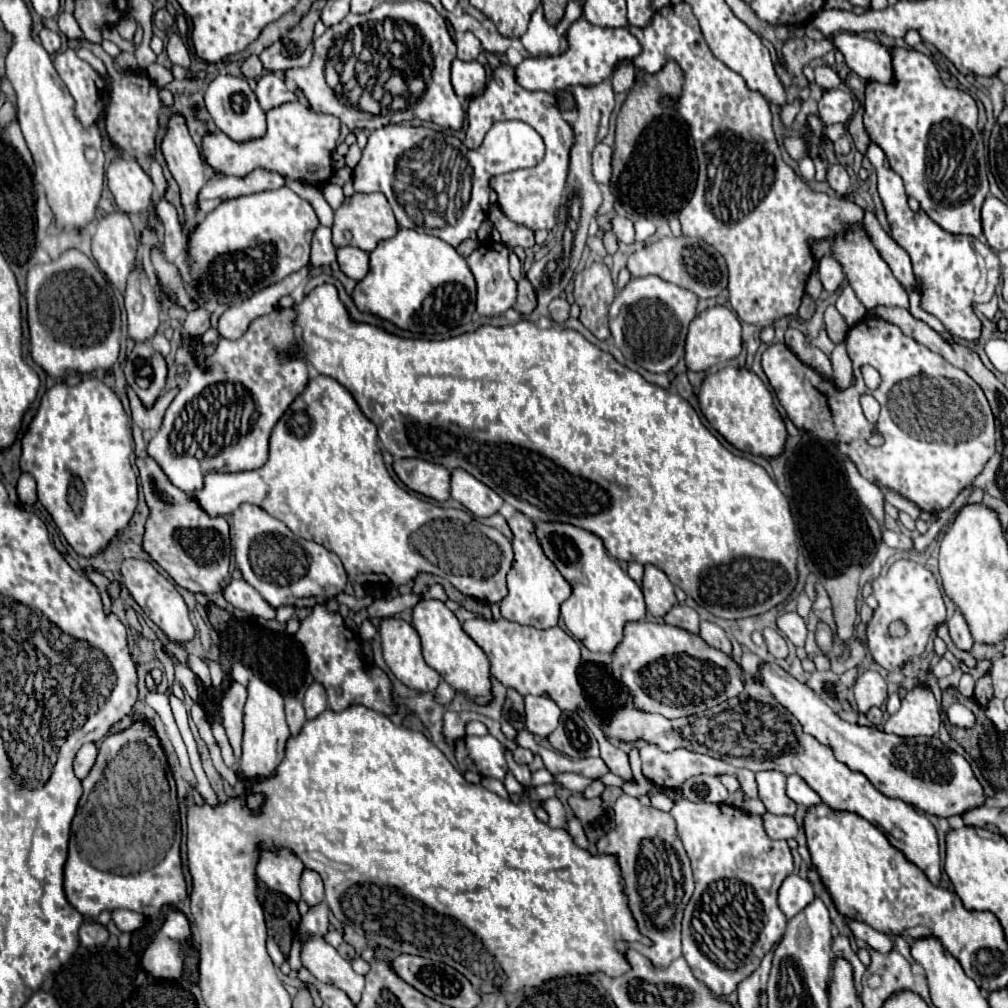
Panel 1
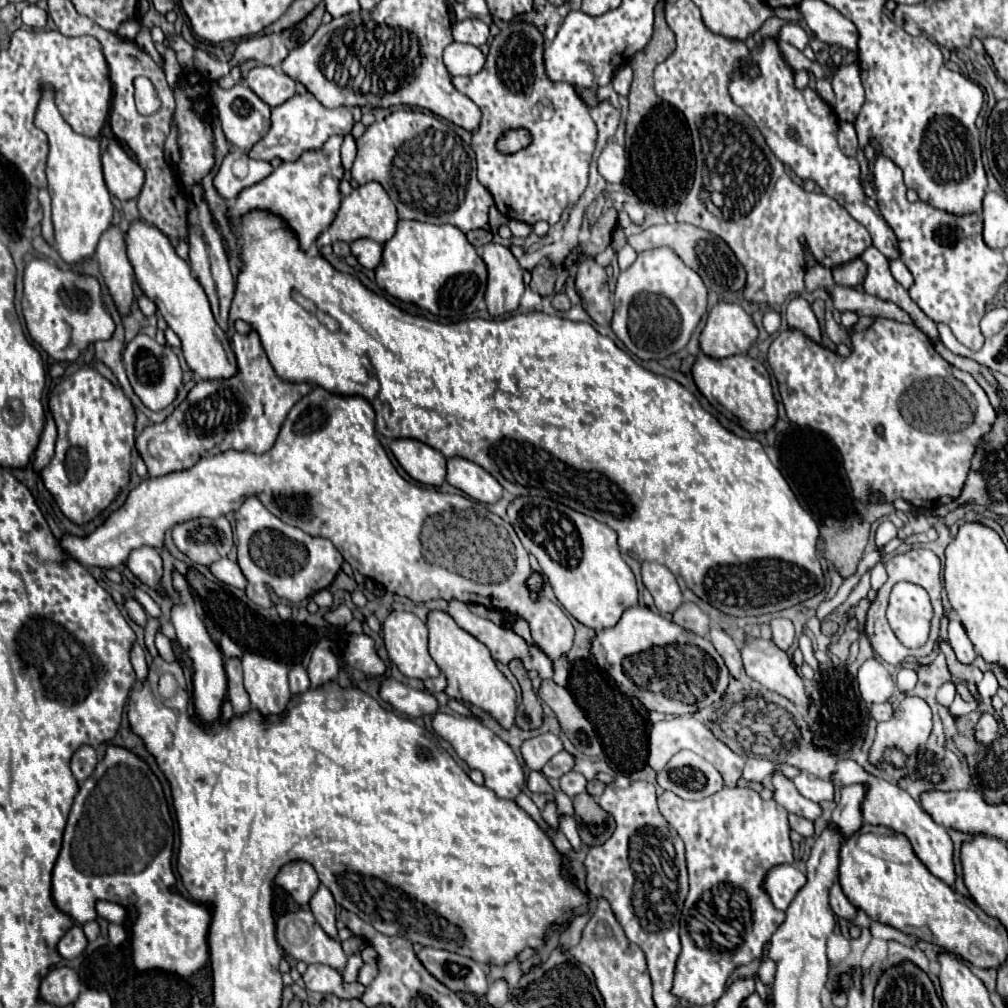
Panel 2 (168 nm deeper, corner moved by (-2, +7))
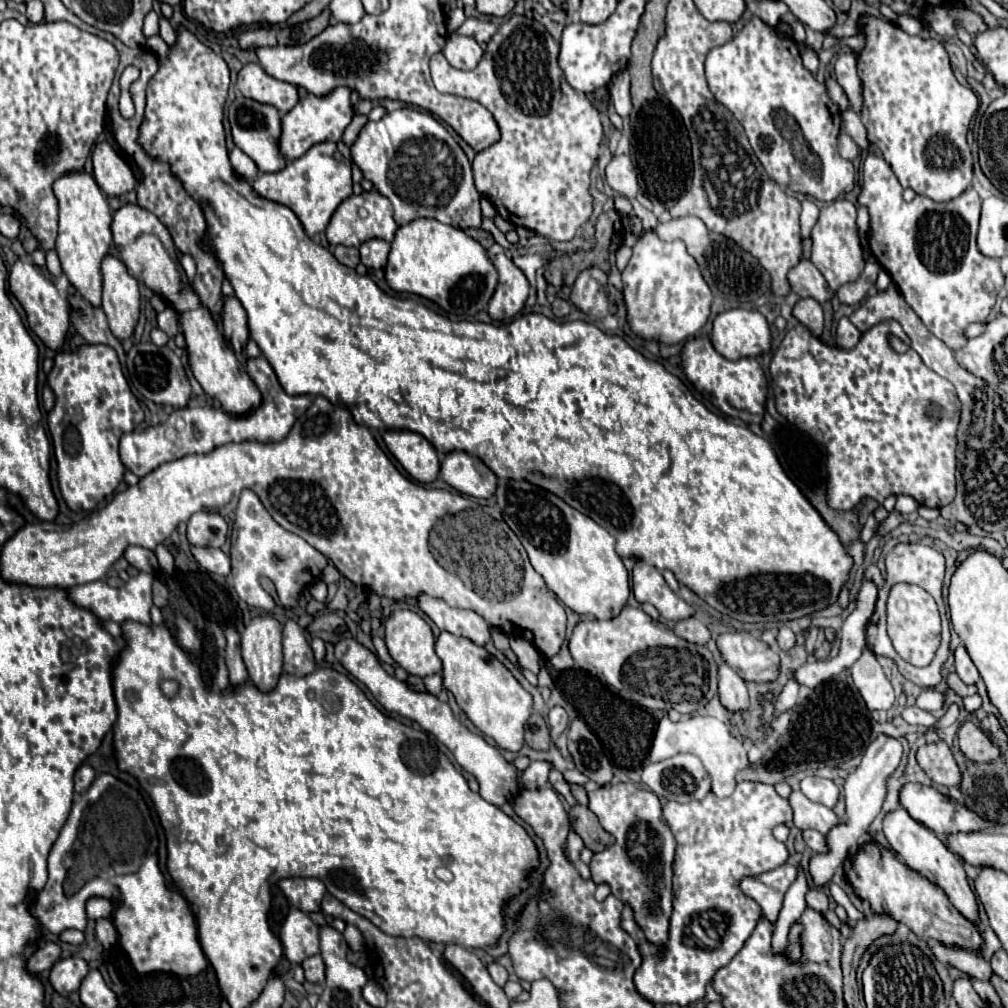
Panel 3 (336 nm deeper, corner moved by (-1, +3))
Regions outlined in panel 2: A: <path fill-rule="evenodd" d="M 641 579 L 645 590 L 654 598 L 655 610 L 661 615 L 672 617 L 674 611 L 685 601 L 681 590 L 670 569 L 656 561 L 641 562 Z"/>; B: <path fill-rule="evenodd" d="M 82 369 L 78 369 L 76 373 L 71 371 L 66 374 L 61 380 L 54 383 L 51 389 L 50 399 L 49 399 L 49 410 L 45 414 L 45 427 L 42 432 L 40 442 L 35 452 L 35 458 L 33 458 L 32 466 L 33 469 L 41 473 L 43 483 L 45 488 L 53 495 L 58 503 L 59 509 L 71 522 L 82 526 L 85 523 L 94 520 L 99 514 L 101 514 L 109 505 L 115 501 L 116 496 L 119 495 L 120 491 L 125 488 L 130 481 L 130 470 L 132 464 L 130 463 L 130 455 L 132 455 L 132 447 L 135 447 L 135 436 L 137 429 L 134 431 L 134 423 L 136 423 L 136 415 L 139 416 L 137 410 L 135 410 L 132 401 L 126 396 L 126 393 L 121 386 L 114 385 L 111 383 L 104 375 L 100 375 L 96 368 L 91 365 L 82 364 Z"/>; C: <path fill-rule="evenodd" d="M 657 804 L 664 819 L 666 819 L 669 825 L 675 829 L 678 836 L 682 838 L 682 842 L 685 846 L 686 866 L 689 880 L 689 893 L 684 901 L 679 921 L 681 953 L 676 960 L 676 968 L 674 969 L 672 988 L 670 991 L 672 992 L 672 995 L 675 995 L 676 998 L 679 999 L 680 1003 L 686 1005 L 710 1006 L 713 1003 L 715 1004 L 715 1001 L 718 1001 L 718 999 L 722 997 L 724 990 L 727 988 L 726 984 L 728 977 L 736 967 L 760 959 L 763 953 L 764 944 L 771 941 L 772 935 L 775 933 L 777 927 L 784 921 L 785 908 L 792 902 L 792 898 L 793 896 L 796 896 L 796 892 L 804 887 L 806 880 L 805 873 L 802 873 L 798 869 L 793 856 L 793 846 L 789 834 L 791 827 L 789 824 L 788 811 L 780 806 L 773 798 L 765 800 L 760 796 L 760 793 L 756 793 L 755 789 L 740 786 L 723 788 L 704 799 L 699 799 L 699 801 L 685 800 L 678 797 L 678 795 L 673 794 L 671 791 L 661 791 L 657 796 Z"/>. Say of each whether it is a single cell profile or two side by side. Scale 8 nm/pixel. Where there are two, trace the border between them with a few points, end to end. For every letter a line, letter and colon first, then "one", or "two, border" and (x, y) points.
A: one
B: two, border (48, 410), (52, 414), (56, 435), (53, 454), (41, 472)
C: two, border (795, 863), (775, 864), (763, 874), (760, 881), (761, 888), (771, 903), (784, 911)

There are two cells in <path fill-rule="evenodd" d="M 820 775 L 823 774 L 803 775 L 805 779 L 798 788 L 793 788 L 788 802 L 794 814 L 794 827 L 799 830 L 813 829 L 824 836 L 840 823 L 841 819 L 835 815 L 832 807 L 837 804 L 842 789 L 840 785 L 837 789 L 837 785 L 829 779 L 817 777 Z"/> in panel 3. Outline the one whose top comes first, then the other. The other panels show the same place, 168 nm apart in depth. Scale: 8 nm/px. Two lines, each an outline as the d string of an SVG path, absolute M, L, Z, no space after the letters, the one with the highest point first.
M805 774L801 785L798 785L799 790L803 792L807 799L824 805L827 808L834 807L838 802L838 798L842 795L842 789L839 785L829 781L829 779L823 779L823 777L817 777L823 774Z
M793 788L788 802L794 814L794 819L792 819L794 827L799 830L813 829L824 836L834 825L840 823L840 817L835 815L832 808L807 799L799 788Z

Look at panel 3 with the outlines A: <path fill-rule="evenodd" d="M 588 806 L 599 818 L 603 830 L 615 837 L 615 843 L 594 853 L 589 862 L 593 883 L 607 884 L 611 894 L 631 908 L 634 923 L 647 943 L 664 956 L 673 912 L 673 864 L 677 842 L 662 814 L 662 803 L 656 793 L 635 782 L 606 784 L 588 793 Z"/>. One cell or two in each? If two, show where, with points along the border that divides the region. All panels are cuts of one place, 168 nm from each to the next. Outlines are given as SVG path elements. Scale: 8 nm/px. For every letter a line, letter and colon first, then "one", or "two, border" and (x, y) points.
A: one

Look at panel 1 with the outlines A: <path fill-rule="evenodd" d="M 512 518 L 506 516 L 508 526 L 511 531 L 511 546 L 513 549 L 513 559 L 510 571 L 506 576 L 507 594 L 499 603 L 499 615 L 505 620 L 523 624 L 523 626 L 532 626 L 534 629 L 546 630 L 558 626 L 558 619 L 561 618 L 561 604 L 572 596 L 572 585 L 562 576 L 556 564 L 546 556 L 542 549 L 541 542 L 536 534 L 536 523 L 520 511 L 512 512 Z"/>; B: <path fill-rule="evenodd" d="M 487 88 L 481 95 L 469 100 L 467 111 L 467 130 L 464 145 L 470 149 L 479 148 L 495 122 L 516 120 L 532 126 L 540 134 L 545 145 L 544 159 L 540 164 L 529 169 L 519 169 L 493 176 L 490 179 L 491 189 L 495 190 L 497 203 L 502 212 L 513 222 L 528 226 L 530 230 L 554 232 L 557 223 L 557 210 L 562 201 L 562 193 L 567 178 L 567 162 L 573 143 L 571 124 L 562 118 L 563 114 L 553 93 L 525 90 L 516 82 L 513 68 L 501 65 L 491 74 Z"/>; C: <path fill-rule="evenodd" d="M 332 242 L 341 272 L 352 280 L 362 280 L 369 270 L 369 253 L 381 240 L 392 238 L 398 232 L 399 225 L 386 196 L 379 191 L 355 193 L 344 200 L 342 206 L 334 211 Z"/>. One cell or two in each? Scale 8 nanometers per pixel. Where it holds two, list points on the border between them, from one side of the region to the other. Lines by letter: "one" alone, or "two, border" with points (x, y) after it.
A: one
B: one
C: two, border (335, 249), (340, 246), (352, 245), (368, 253)

